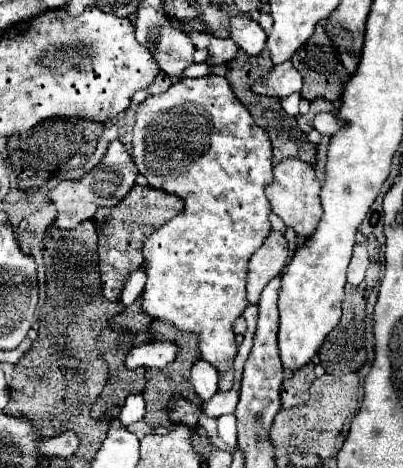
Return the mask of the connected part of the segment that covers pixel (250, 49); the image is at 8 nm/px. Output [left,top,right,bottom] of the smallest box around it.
[230,16,266,56]

